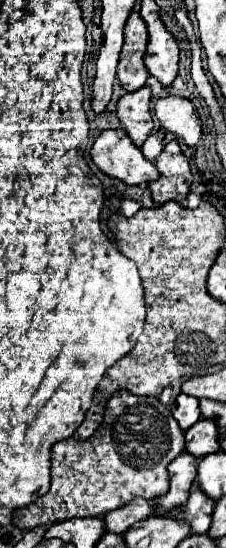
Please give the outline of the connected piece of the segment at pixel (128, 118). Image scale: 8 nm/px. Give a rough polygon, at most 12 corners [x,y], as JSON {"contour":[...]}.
{"contour":[[150,88],[124,94],[116,114],[136,146],[152,132]]}

